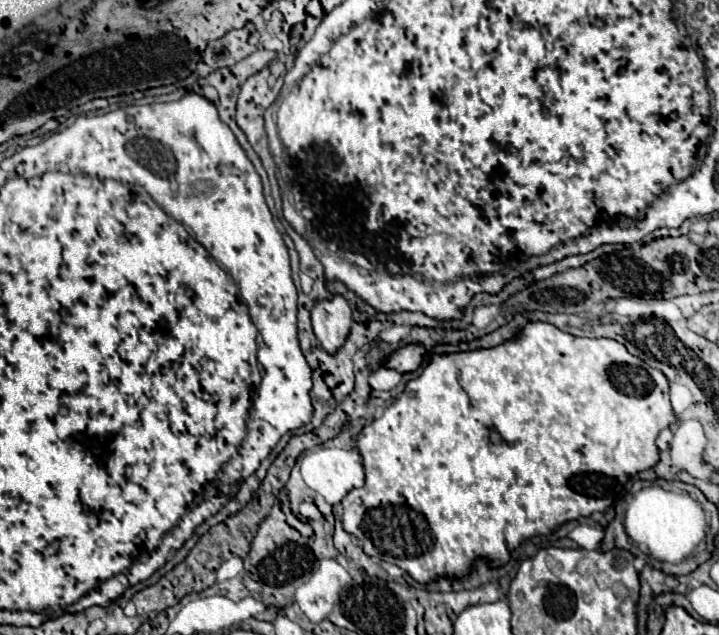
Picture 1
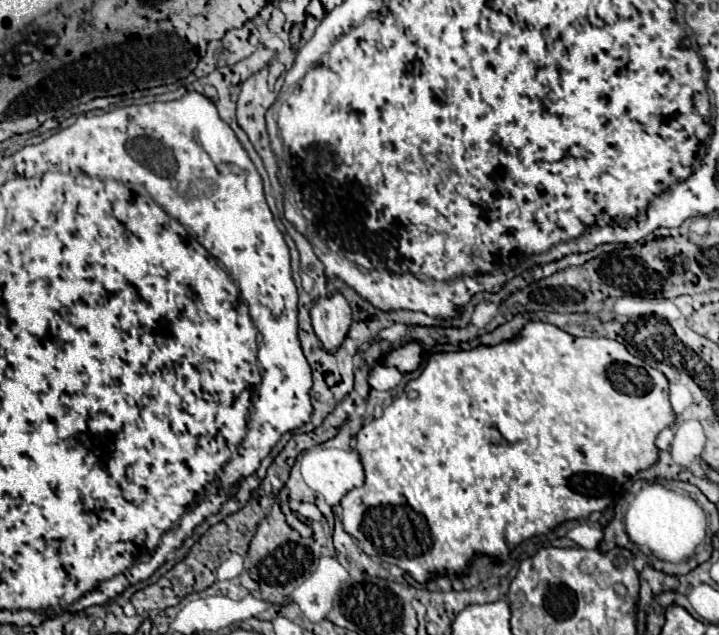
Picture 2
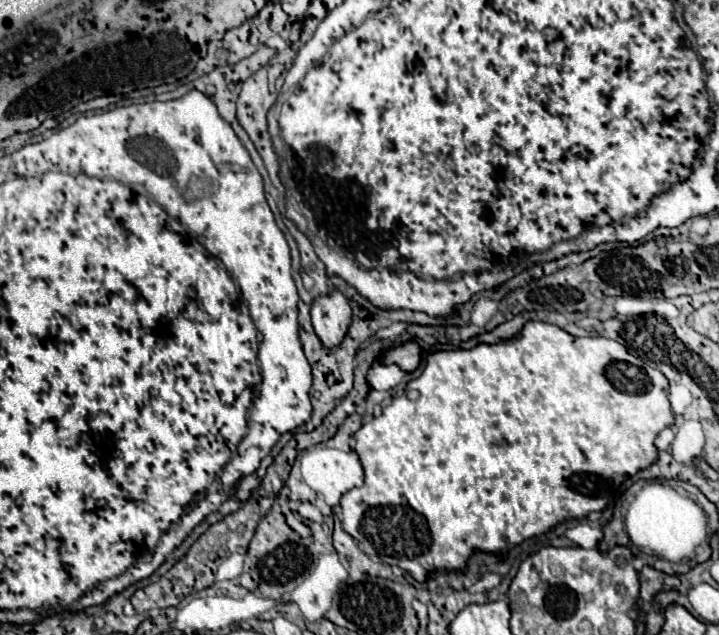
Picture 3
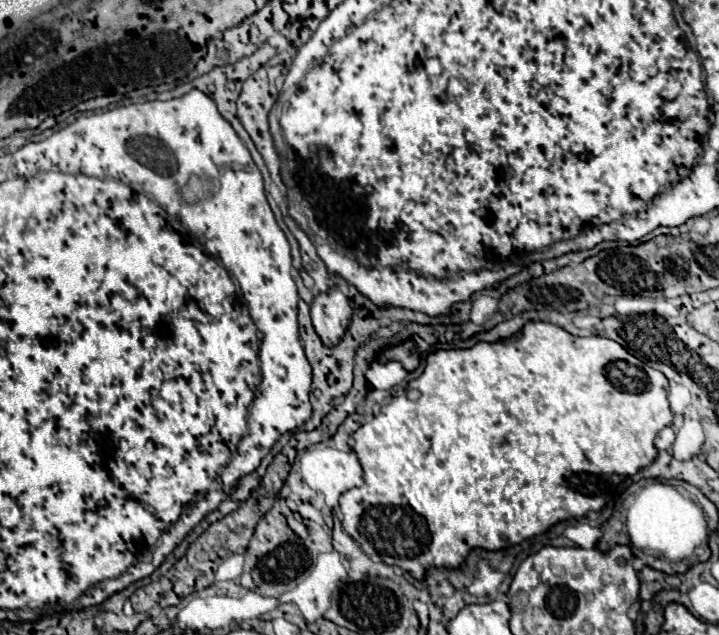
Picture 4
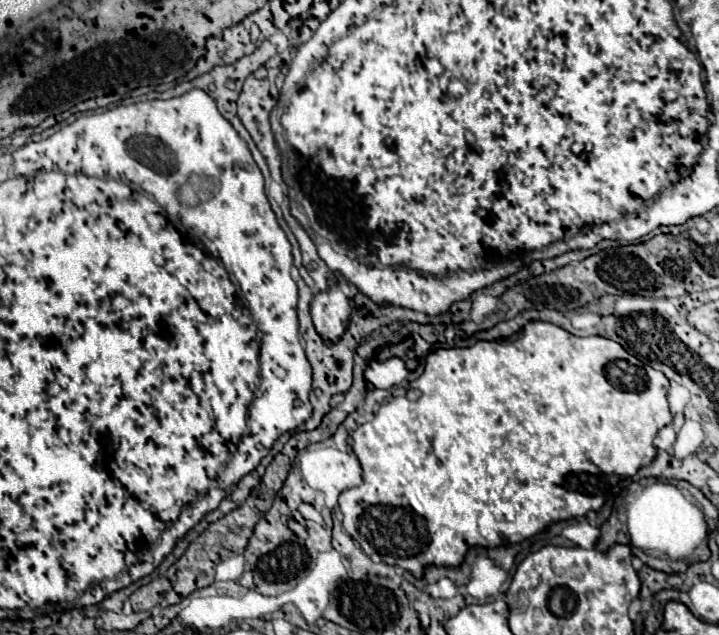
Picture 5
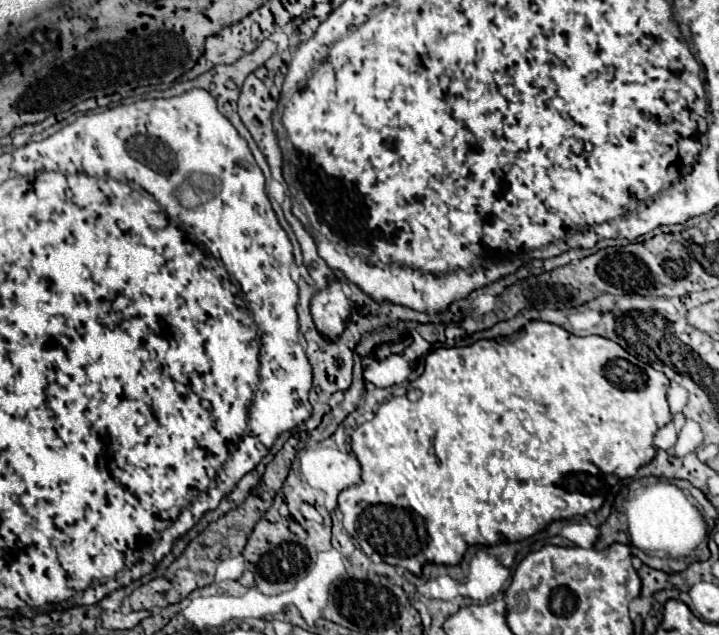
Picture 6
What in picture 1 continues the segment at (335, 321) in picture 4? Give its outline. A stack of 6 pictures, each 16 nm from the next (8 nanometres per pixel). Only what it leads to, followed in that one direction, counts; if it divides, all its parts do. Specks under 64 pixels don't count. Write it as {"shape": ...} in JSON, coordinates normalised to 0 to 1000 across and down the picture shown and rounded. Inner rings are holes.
{"shape":[[[465,463],[459,472],[439,472],[434,485],[434,513],[445,545],[465,557],[481,535],[490,510],[490,488],[478,466]]]}

